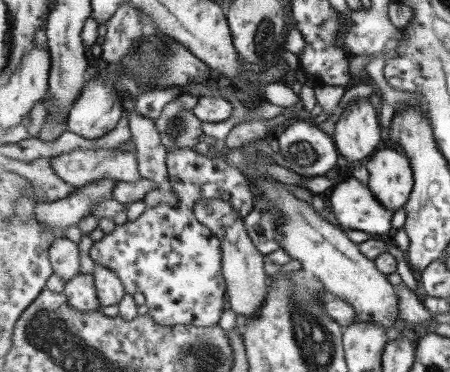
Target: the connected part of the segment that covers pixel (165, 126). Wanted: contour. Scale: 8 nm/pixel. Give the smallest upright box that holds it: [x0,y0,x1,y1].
[155,100,204,151]

